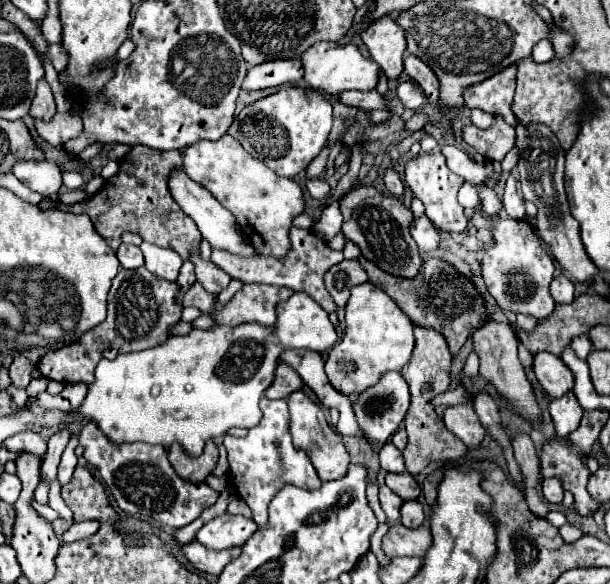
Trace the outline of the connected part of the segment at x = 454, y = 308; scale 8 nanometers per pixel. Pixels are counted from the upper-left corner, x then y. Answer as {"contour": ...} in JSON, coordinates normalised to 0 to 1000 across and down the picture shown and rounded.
{"contour":[[[589,440],[589,450],[605,471],[605,481],[618,491],[625,491],[651,522],[654,529],[674,546],[677,557],[684,560],[700,560],[700,563],[716,563],[736,591],[739,608],[749,608],[766,577],[785,563],[785,557],[798,553],[798,529],[795,515],[785,505],[782,491],[775,481],[762,471],[756,471],[739,450],[723,447],[723,443],[697,443],[684,474],[677,478],[657,478],[644,474],[631,464],[625,464],[611,447],[602,447],[598,440]]]}

